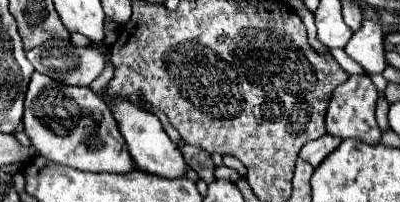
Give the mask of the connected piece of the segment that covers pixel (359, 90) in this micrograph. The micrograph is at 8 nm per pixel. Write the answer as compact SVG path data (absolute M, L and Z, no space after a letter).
M348 75L348 79L338 85L330 97L328 113L326 113L326 133L340 137L340 139L358 139L368 145L378 145L382 137L382 129L376 123L374 109L376 109L378 89L366 75Z

